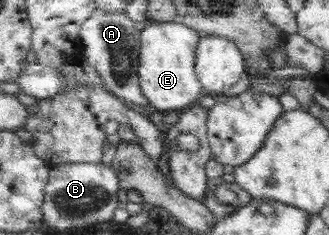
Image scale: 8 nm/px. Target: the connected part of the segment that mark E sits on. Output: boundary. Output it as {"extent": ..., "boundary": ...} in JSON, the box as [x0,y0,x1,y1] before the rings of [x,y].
{"extent":[141,21,206,111],"boundary":[[[176,21],[158,22],[146,26],[142,35],[141,88],[154,109],[186,111],[197,105],[206,90],[197,72],[197,51],[202,39],[198,30]]]}

